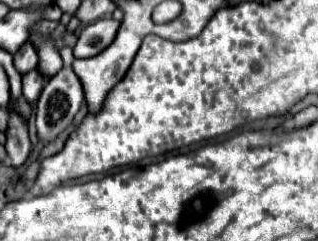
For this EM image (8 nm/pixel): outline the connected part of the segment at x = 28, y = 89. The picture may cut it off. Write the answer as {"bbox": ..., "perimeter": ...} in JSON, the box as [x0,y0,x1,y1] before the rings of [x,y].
{"bbox":[23,69,43,103],"perimeter":[[[31,69],[29,73],[23,75],[23,95],[29,103],[33,103],[43,89],[43,77],[37,73],[37,69]]]}

